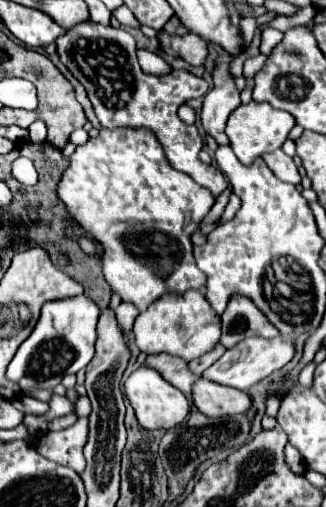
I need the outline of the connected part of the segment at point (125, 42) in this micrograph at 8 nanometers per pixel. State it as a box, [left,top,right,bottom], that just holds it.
[55,22,227,198]

